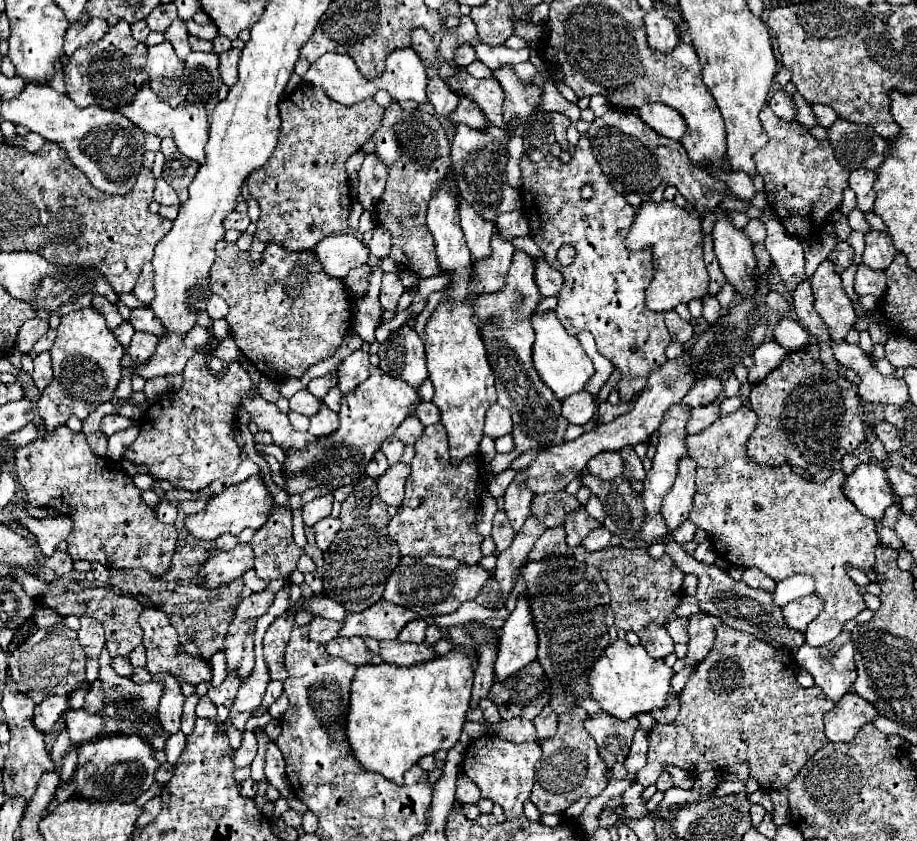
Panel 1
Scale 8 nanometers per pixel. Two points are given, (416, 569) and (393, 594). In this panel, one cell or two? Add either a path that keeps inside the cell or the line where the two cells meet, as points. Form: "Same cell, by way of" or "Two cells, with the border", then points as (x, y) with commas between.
Same cell, by way of (401, 576)

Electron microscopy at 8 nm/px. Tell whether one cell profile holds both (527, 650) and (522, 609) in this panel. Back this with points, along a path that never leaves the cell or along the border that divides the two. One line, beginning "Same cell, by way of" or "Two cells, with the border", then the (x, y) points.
Same cell, by way of (510, 641)

